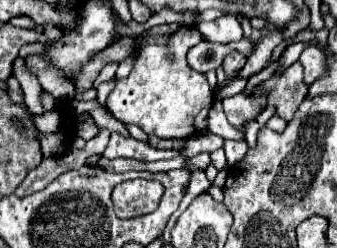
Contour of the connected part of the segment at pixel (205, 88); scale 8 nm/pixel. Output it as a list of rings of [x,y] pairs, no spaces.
[[[181,26],[165,46],[147,44],[139,46],[135,68],[127,78],[117,80],[115,90],[109,94],[107,110],[123,124],[137,124],[145,134],[159,138],[187,140],[207,130],[207,116],[213,106],[213,90],[205,74],[189,68],[185,54],[191,46],[199,44],[201,36],[195,26]]]

